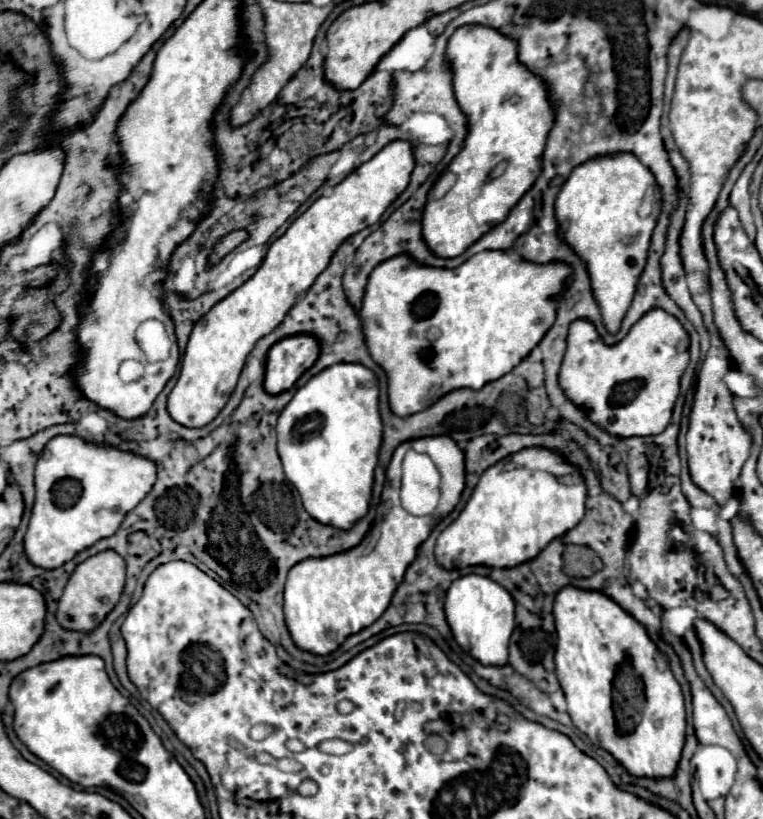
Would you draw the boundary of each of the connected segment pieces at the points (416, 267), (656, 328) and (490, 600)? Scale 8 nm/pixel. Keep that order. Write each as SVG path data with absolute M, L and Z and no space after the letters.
M481 251L457 269L429 267L417 263L411 255L397 255L379 263L369 275L361 321L369 353L389 377L391 411L399 417L407 417L431 407L441 395L453 389L481 389L485 383L507 375L555 323L557 297L571 277L573 269L563 261L535 263L511 255L509 251Z
M657 309L645 313L629 329L629 335L617 345L607 345L599 337L593 323L589 323L589 319L575 319L569 325L567 353L559 371L559 383L565 389L567 397L575 405L583 407L589 419L607 429L611 435L645 437L645 435L657 435L669 425L675 399L679 397L679 381L687 365L689 365L689 335L683 329L681 321L675 315L669 315L667 311Z
M463 575L455 579L447 591L445 615L463 651L485 665L505 665L509 637L515 629L515 603L505 587L483 575Z

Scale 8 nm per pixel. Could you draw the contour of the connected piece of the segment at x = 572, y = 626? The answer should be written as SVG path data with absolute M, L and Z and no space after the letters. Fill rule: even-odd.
M573 585L557 593L553 617L557 629L555 667L573 725L595 745L621 761L629 773L673 777L685 743L683 693L669 669L667 657L649 639L645 627L641 627L633 615L625 615L625 609L617 607L617 603L601 595L601 591L585 591ZM627 661L635 671L633 675L641 679L645 705L631 731L621 731L613 713L613 687L621 665Z

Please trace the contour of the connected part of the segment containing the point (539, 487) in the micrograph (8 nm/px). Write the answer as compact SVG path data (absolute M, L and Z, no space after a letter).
M525 447L517 453L501 459L501 463L495 463L493 467L489 467L489 471L485 471L485 475L481 475L479 483L473 489L471 499L467 501L465 509L461 511L461 515L447 529L443 529L443 533L437 537L437 545L435 545L437 563L445 569L461 569L461 567L467 567L467 565L487 565L487 567L515 567L515 565L521 565L521 563L533 559L549 541L553 541L555 537L561 537L565 531L573 529L583 519L585 499L587 499L587 485L585 485L585 479L581 475L581 471L575 465L571 465L563 455L557 455L557 451L549 451L547 447Z

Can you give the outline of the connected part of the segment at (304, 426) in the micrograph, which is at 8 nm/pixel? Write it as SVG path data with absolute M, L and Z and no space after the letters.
M337 363L323 369L309 379L307 385L297 389L293 399L287 403L277 423L277 449L283 461L287 479L297 487L305 511L319 523L349 529L361 519L371 501L373 471L381 447L381 415L379 415L379 385L377 375L361 363Z

